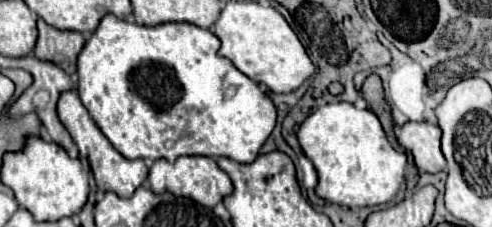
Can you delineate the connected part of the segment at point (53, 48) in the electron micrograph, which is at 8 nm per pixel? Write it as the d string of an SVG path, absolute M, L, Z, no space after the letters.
M37 20L39 40L35 46L35 56L39 60L53 62L61 66L67 74L75 74L77 56L85 46L85 36L81 32L67 32L49 26L45 20Z

